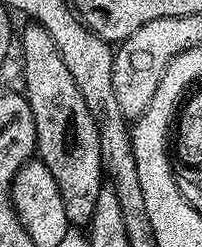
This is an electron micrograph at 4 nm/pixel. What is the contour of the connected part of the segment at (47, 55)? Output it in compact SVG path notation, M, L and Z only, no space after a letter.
M29 21L26 24L26 27L22 31L20 28L19 31L23 45L23 73L25 74L23 94L26 101L31 105L31 117L35 117L35 133L37 134L36 154L39 156L41 162L47 165L47 169L51 169L51 177L55 177L55 185L59 185L59 197L63 197L63 209L67 209L67 217L69 218L70 224L74 228L81 229L91 221L95 213L95 201L99 201L99 189L103 186L103 168L101 166L101 154L99 153L99 133L95 129L95 121L91 121L91 113L87 113L87 104L83 102L83 96L80 95L75 81L71 78L71 73L68 71L67 65L63 65L63 57L55 45L51 33L47 33L47 29L43 29L40 23L36 21Z

